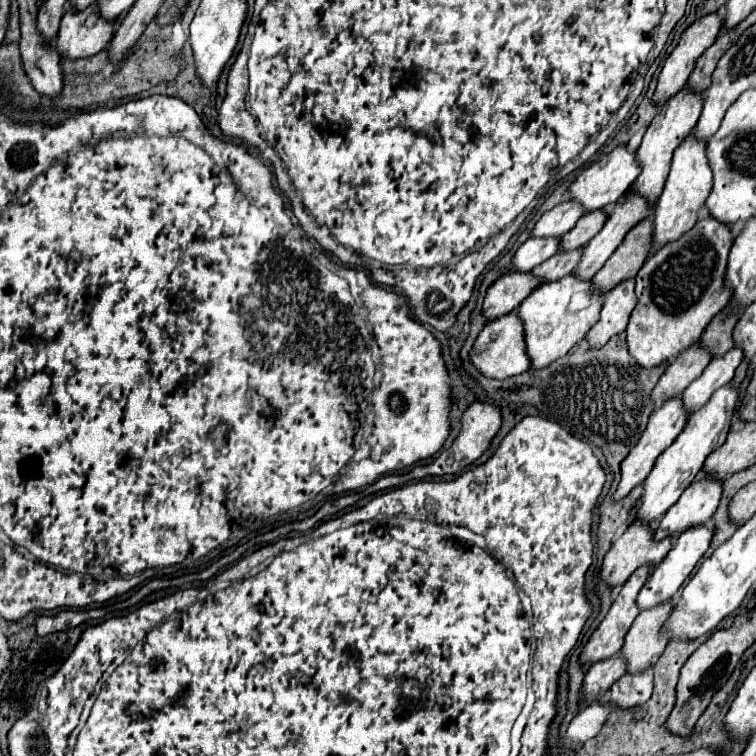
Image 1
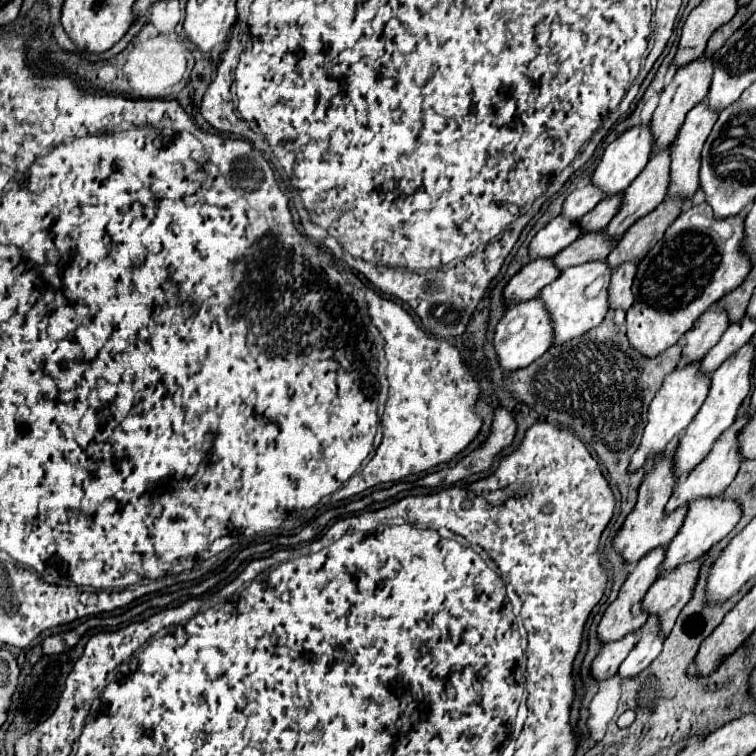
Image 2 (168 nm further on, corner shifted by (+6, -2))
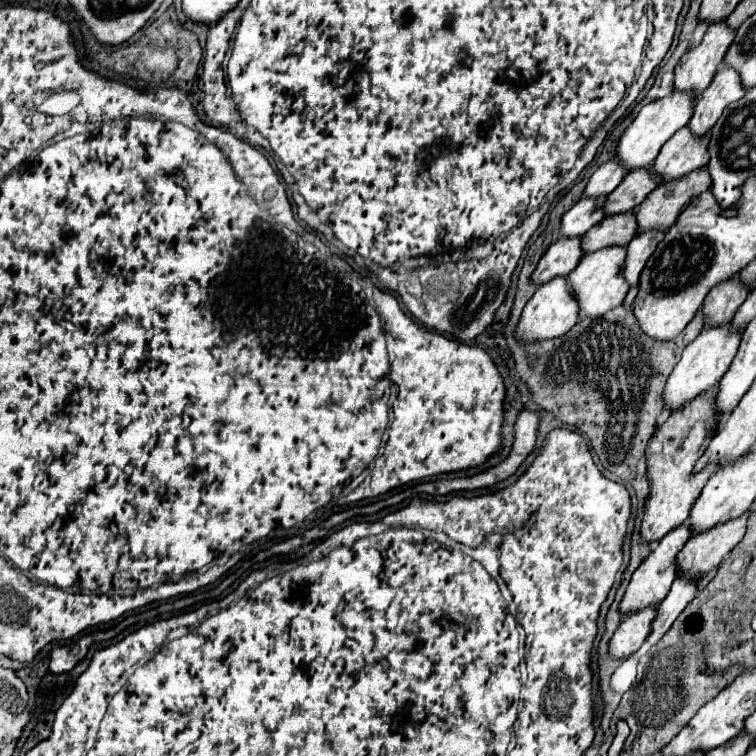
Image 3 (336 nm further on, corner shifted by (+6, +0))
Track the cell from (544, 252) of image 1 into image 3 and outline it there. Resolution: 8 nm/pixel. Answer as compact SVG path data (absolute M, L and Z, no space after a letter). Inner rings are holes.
M582 197L570 211L564 213L560 233L564 237L582 237L588 229L592 229L596 223L604 219L606 215L604 203L606 203L606 197L600 197L600 199Z

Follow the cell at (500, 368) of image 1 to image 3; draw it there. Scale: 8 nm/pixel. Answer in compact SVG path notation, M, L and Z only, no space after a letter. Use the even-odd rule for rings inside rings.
M556 277L544 285L540 285L538 291L534 293L534 297L528 301L528 305L524 307L522 319L518 323L516 337L520 341L554 339L554 337L564 335L568 329L572 329L578 323L578 317L580 317L580 309L578 309L578 303L574 301L574 293L572 293L566 277Z

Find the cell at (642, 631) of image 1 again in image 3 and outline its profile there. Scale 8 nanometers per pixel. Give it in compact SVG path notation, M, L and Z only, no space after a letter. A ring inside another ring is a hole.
M750 511L694 535L678 553L680 573L690 573L700 577L706 571L712 571L714 567L718 567L722 559L742 541L746 533L748 517L750 517Z

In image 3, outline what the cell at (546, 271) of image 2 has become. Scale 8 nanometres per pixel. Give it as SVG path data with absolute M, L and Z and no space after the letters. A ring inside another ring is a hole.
M560 237L554 245L550 245L550 249L540 259L540 263L532 275L532 281L542 285L558 275L568 275L570 271L576 269L576 265L580 263L582 257L584 257L584 251L582 251L580 237L576 237L576 239Z

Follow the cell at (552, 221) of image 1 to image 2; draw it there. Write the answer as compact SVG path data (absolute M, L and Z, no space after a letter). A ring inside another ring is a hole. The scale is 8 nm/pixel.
M588 185L588 187L584 187L584 189L574 189L574 191L566 197L560 215L566 217L566 219L570 219L570 221L578 221L578 219L584 217L588 211L592 211L602 199L604 199L604 195L602 195L602 191L600 191L598 187Z

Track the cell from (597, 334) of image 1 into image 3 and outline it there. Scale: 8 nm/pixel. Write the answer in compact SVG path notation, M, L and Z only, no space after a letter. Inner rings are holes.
M650 229L650 231L644 231L640 235L636 235L630 245L628 245L628 257L626 257L626 265L624 265L624 275L626 275L626 281L634 287L638 283L638 277L640 277L640 271L644 269L646 261L650 259L650 255L654 253L658 241L662 241L664 237L664 231L658 231L658 229Z

